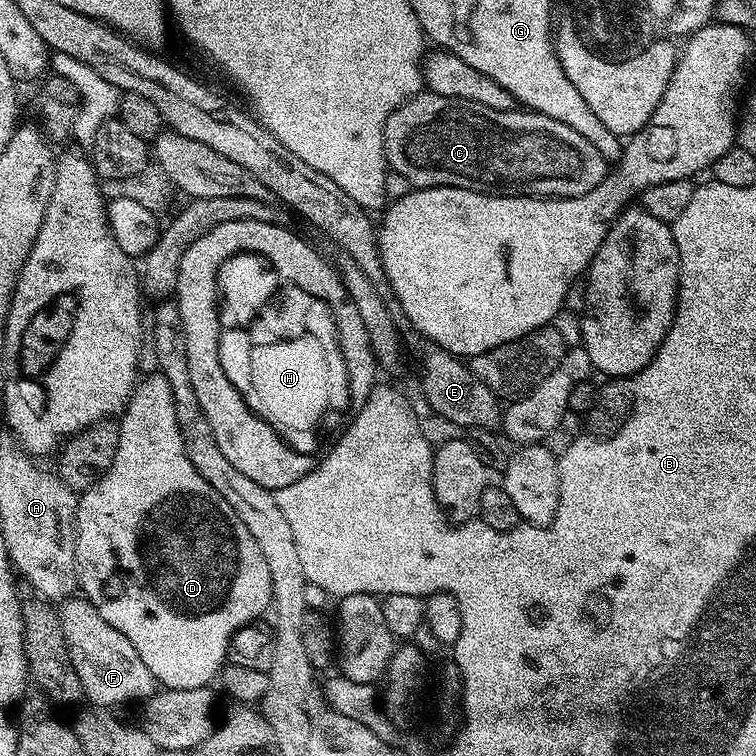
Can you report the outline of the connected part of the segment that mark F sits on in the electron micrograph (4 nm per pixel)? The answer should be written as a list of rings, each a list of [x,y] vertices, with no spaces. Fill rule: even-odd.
[[[77,594],[61,600],[58,611],[70,662],[74,670],[78,670],[80,691],[88,704],[115,709],[116,704],[128,704],[131,700],[144,702],[157,693],[154,674],[150,674],[146,662],[138,658],[138,650],[130,646],[130,638],[114,630],[114,626],[110,626],[110,622],[98,614],[98,610],[87,598]]]

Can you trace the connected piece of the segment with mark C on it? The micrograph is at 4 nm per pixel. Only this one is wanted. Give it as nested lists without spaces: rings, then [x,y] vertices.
[[[427,90],[420,91],[416,96],[412,96],[404,104],[399,104],[386,118],[384,127],[384,156],[388,160],[388,167],[393,173],[401,175],[412,184],[413,189],[417,188],[465,188],[475,192],[487,192],[498,196],[553,196],[561,200],[562,198],[578,198],[594,186],[598,186],[610,171],[609,161],[602,158],[602,154],[582,134],[570,130],[562,122],[558,122],[549,116],[543,116],[540,112],[531,110],[517,110],[515,107],[510,110],[490,110],[490,106],[482,106],[478,102],[466,102],[458,98],[446,98],[442,94],[434,94]]]

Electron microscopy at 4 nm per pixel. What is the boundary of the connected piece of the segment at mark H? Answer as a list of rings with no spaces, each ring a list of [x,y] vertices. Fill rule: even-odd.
[[[311,299],[306,308],[305,325],[313,328],[321,335],[304,332],[295,338],[264,344],[256,348],[257,353],[250,353],[245,359],[242,370],[238,370],[241,362],[242,340],[246,338],[243,328],[225,328],[221,331],[218,340],[218,360],[226,378],[233,382],[236,389],[242,394],[244,401],[252,412],[263,418],[280,437],[295,451],[310,450],[312,446],[320,446],[318,428],[328,412],[342,407],[346,402],[346,391],[343,389],[342,378],[345,373],[345,360],[342,358],[340,343],[337,342],[336,320],[328,303]],[[259,360],[262,363],[262,376],[254,376],[253,365]]]

